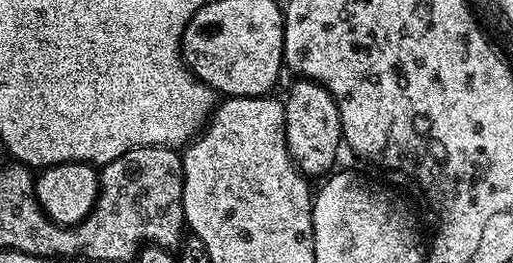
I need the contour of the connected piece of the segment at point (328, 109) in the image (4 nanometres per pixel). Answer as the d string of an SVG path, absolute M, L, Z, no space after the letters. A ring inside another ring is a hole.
M298 77L293 82L294 84L287 89L286 95L284 94L286 147L290 151L290 158L293 159L295 167L303 175L325 176L335 166L333 163L338 155L338 146L341 148L344 143L336 101L328 93L328 89L310 79Z

